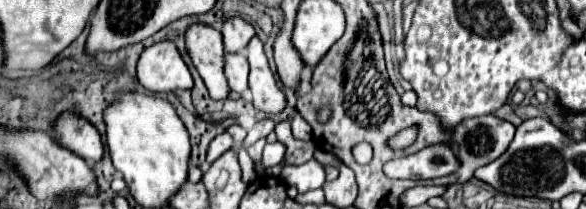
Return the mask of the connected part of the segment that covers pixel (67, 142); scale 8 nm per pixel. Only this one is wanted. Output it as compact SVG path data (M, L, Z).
M63 114L59 122L53 122L55 140L59 146L71 150L73 154L87 160L89 166L95 166L103 160L105 144L101 134L87 122L87 118L79 118L79 114Z

